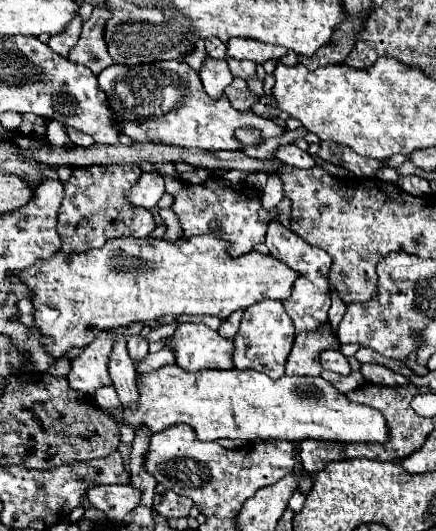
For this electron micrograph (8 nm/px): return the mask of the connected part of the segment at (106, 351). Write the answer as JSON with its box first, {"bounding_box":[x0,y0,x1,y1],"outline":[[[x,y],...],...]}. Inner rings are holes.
{"bounding_box":[67,332,115,394],"outline":[[[115,332],[97,334],[97,338],[89,346],[85,346],[83,354],[71,362],[67,380],[73,390],[95,394],[101,386],[113,386],[113,380],[109,376],[109,356],[113,344]]]}

